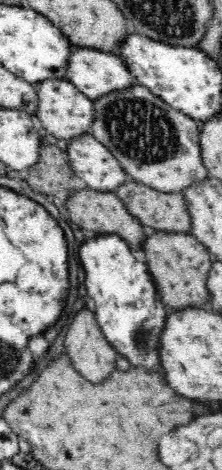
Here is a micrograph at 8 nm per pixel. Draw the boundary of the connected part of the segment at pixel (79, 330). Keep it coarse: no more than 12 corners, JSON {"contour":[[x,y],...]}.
{"contour":[[91,303],[77,311],[65,346],[93,382],[115,368],[119,353]]}

